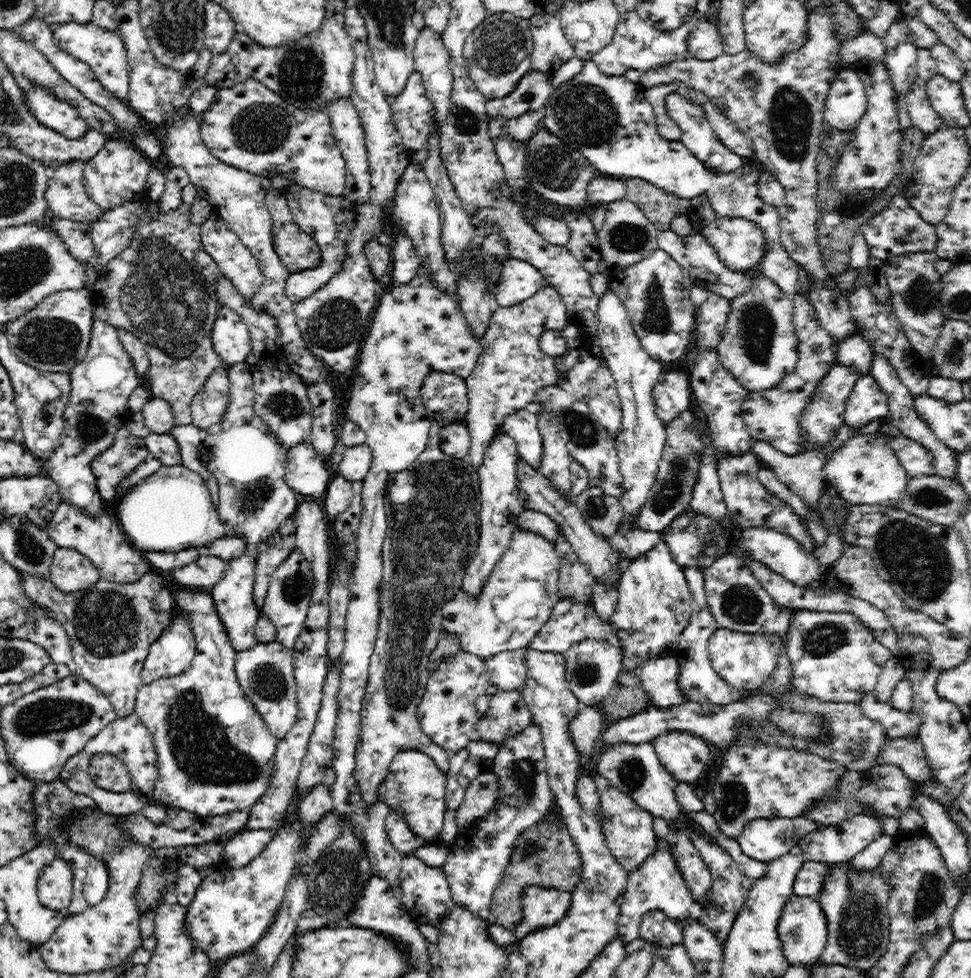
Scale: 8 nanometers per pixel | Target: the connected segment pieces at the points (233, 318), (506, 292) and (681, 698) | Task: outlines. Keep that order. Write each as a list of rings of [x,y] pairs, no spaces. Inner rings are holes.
[[[221,304],[220,314],[211,332],[214,349],[222,362],[228,366],[248,358],[252,343],[246,323],[237,312]]]
[[[508,258],[502,265],[502,278],[498,286],[490,289],[500,307],[522,302],[549,285],[542,273],[529,262]]]
[[[678,655],[646,662],[638,670],[638,676],[642,680],[642,687],[649,695],[652,705],[666,708],[688,701],[681,686],[682,665]]]

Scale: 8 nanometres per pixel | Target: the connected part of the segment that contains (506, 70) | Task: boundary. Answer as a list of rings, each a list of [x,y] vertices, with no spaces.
[[[488,13],[467,38],[464,55],[468,75],[486,100],[507,97],[531,72],[534,47],[529,21],[512,13]]]

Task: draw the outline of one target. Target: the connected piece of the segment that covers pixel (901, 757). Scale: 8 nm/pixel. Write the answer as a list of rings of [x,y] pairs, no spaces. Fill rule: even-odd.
[[[886,738],[882,752],[878,752],[876,764],[898,765],[913,780],[928,780],[932,777],[923,746],[915,738]]]

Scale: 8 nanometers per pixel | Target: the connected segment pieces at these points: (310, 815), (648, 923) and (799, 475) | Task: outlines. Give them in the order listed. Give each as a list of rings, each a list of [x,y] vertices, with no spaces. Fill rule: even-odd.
[[[316,785],[299,802],[298,821],[309,831],[327,812],[334,811],[333,798],[328,787]]]
[[[661,912],[647,913],[639,926],[639,938],[658,947],[681,945],[683,928]]]
[[[883,420],[870,422],[870,424],[864,426],[864,428],[851,428],[851,426],[844,424],[840,426],[839,436],[836,437],[834,442],[831,442],[826,449],[816,451],[814,453],[800,452],[795,456],[786,456],[786,454],[783,454],[782,452],[776,450],[776,448],[769,445],[768,442],[755,440],[752,444],[751,453],[759,458],[765,468],[771,469],[783,484],[786,484],[788,488],[795,493],[798,493],[798,495],[806,501],[806,505],[810,507],[817,507],[820,495],[823,493],[824,487],[827,486],[824,466],[826,460],[828,460],[828,457],[832,455],[837,448],[840,448],[842,444],[846,443],[854,436],[875,434],[884,424],[885,421]]]

